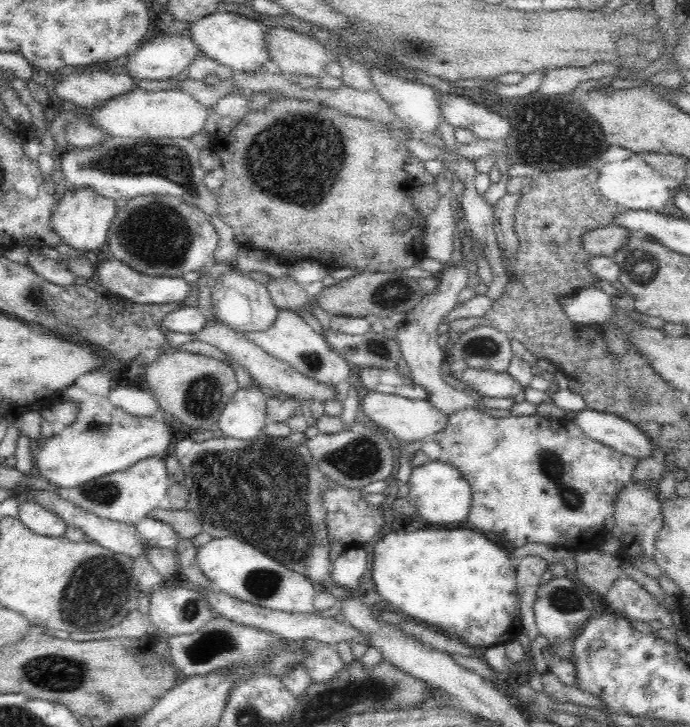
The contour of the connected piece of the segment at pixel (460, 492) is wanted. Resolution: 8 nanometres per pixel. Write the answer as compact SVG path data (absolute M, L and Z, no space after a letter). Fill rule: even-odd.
M428 460L421 466L413 468L409 481L409 498L418 509L420 516L434 524L458 522L467 518L471 507L471 488L462 472L454 465L440 460Z

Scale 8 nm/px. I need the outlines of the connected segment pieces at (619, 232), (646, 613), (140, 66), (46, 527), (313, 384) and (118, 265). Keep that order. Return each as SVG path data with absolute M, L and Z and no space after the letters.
M615 224L593 228L579 236L581 249L592 257L611 257L622 246L628 233L630 233L628 229Z
M625 576L616 578L616 581L613 582L610 586L608 595L606 596L607 608L616 612L617 615L624 616L628 619L636 619L640 622L648 620L654 620L657 618L661 620L663 627L669 627L673 629L674 621L672 618L672 613L664 611L664 607L660 605L657 598L652 596L650 592L647 592L638 584L638 582L631 580Z
M160 34L145 40L134 48L128 56L126 73L139 80L165 80L185 76L192 62L201 51L190 35Z
M22 500L18 518L29 530L40 535L65 537L68 528L60 517L29 500Z
M216 316L208 317L202 325L202 330L194 332L190 336L192 336L192 341L199 341L214 346L228 357L234 358L244 370L248 370L248 374L257 382L259 388L268 387L275 392L282 391L284 394L306 398L307 400L309 398L317 398L320 402L334 396L334 388L325 384L318 384L315 380L310 380L303 374L296 372L286 362L268 354L262 347L254 344L254 341L246 338L242 332L231 330L229 326L220 322Z
M118 258L106 260L97 269L96 279L109 290L109 295L118 295L122 298L140 304L182 303L190 296L190 283L183 277L147 275L130 267Z

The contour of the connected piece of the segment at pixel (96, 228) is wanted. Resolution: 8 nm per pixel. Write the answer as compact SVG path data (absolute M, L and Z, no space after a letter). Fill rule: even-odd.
M63 188L60 197L61 200L57 202L50 218L54 231L64 239L65 244L85 253L100 248L106 242L110 224L118 214L117 201L95 192L92 188Z

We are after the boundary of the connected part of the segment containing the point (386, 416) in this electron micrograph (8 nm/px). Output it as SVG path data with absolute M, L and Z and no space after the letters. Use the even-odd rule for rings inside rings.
M368 391L363 396L358 412L367 423L383 429L390 436L394 436L406 443L412 440L431 438L432 434L444 428L448 416L448 414L442 414L439 410L436 410L426 400L412 400L395 394L384 394L374 391Z

